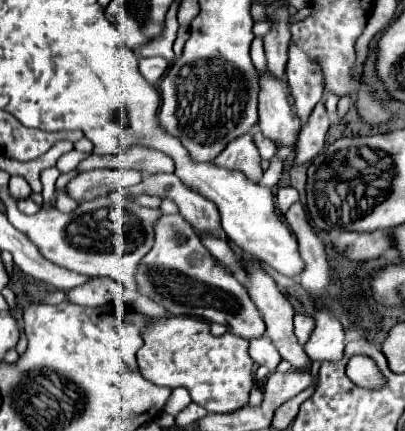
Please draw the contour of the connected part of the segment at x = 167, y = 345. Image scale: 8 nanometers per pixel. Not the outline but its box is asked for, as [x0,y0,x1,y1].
[137,316,253,412]

